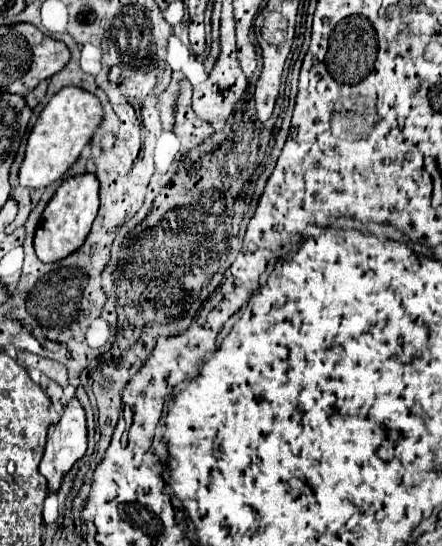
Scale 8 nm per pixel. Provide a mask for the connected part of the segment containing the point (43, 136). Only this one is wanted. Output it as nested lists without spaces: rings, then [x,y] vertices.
[[[62,87],[42,109],[38,121],[34,123],[26,155],[20,165],[20,185],[24,187],[48,187],[54,181],[62,179],[62,175],[70,169],[70,165],[80,157],[84,145],[92,139],[96,127],[102,119],[102,105],[96,95],[88,93],[80,87]]]

